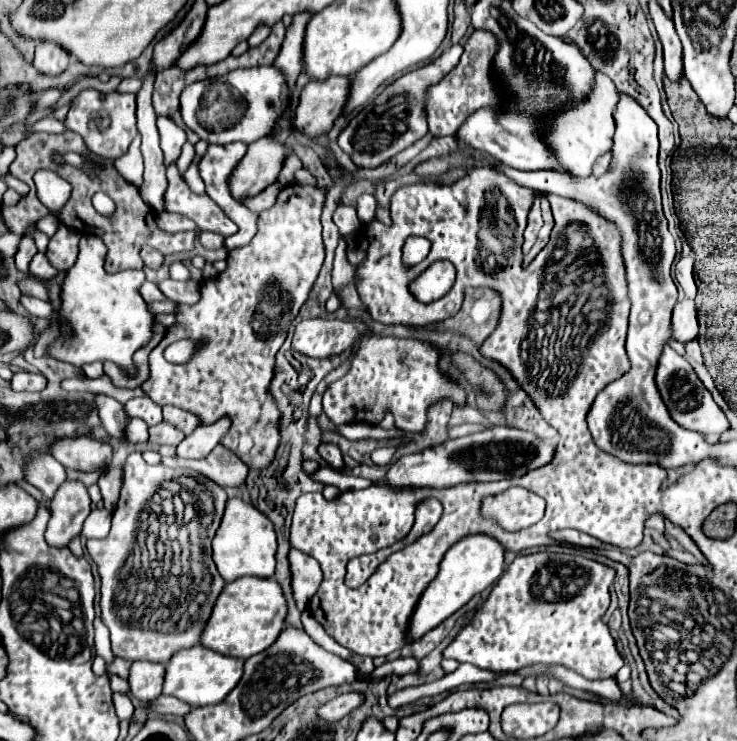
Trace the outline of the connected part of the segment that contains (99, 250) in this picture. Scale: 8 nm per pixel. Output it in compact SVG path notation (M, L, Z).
M83 236L81 244L79 244L79 258L73 264L71 270L67 270L63 288L61 288L61 322L65 328L71 330L69 338L59 336L55 344L51 344L49 354L57 360L69 362L77 368L81 368L83 364L89 362L115 362L119 368L129 369L132 367L133 376L136 373L133 364L133 355L139 346L147 344L147 338L151 336L151 322L153 322L153 314L147 310L147 304L143 302L143 298L139 296L139 286L145 280L145 273L143 270L123 270L117 274L107 274L103 264L105 264L105 254L107 248L103 246L103 240L97 236Z

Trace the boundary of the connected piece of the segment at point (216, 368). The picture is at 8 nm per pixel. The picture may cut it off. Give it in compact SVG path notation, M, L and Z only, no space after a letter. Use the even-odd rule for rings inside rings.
M293 184L281 190L277 202L259 214L259 232L255 238L239 248L237 252L229 252L227 256L227 270L221 272L213 280L205 280L201 286L201 300L195 306L179 306L177 326L169 328L161 344L151 352L151 376L141 386L145 394L159 406L173 404L191 414L195 414L201 422L213 424L219 418L229 418L231 428L219 440L221 446L235 452L249 468L265 468L275 458L275 450L281 444L281 412L271 396L271 380L275 368L275 354L279 352L281 344L287 338L287 328L297 316L299 308L307 300L317 274L321 270L325 250L321 238L321 210L325 202L325 192L317 186L301 186ZM175 340L199 340L203 346L193 354L193 358L185 364L171 364L165 362L163 350Z

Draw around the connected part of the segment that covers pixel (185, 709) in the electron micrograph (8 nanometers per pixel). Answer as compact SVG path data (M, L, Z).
M159 696L149 710L155 710L159 714L175 714L175 716L187 716L191 712L191 706L175 696Z

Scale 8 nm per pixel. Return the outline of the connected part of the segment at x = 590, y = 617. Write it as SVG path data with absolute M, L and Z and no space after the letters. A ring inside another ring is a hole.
M547 552L515 558L501 580L493 586L481 610L473 616L471 624L467 624L445 648L443 658L471 662L477 668L491 672L517 672L525 666L541 662L561 664L589 680L615 678L625 662L617 652L608 626L601 620L609 608L609 588L613 584L615 570L583 556L571 556L573 570L587 576L585 584L579 586L575 594L567 594L568 600L559 598L560 601L546 601L533 594L533 576L547 562ZM499 638L503 638L503 642L499 642Z

